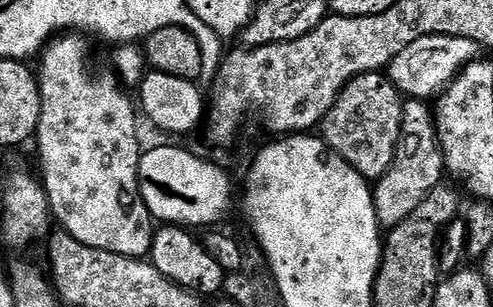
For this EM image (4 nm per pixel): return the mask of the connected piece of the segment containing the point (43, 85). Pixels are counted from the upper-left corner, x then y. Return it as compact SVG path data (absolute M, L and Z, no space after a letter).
M68 32L53 37L38 55L40 119L34 143L40 153L39 173L42 175L42 185L48 194L48 206L52 209L53 219L64 225L61 226L63 233L102 252L147 259L152 252L154 219L140 195L142 145L136 135L138 110L133 99L131 102L123 94L125 91L122 83L115 73L92 67L92 50L87 41L89 39L79 33Z

